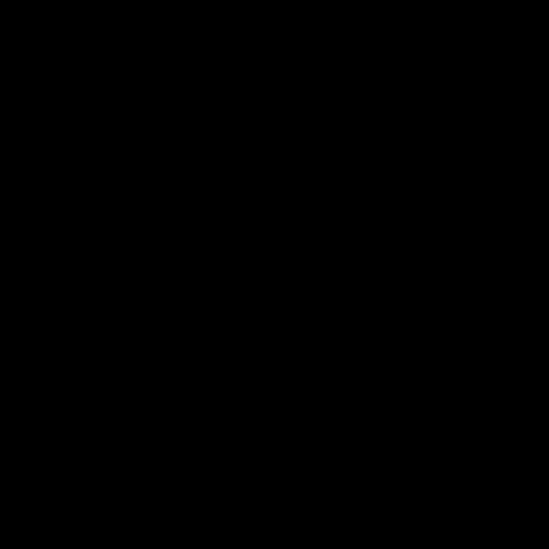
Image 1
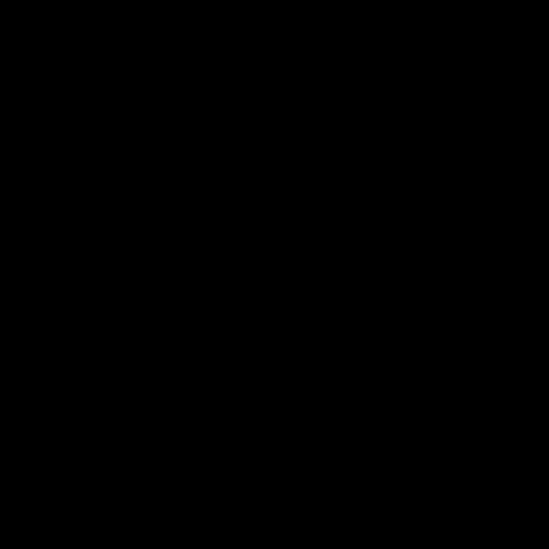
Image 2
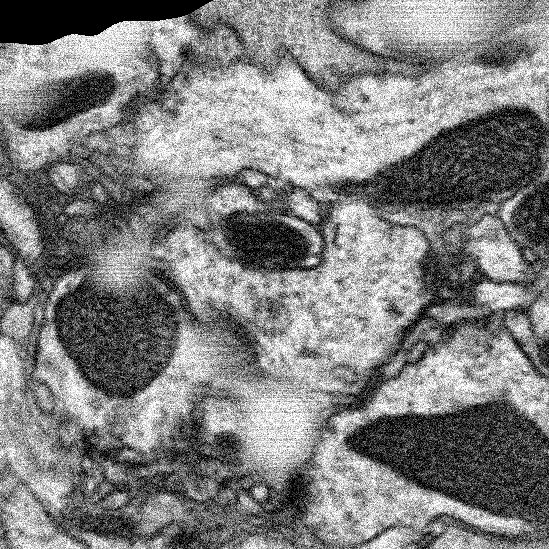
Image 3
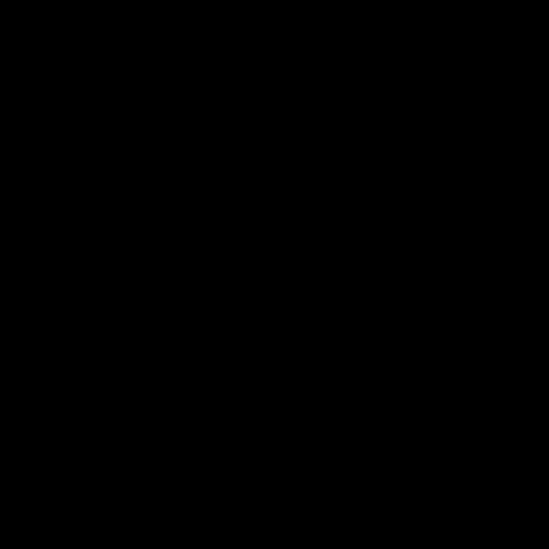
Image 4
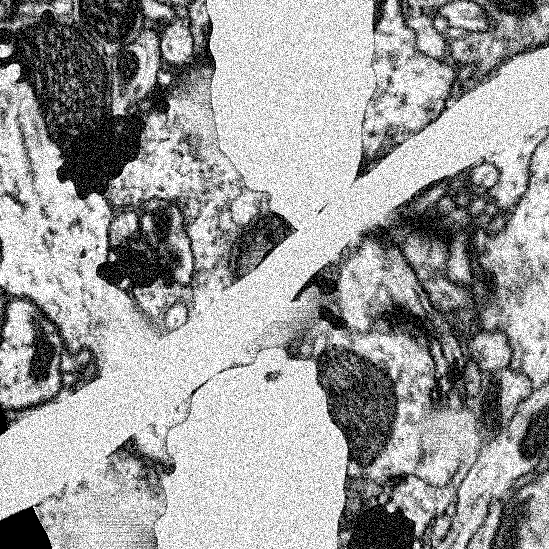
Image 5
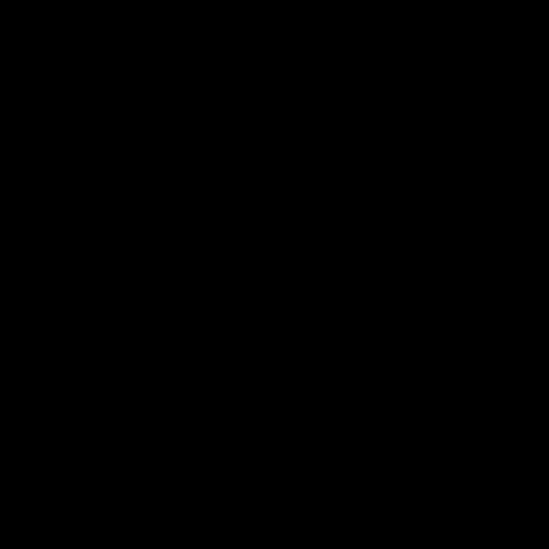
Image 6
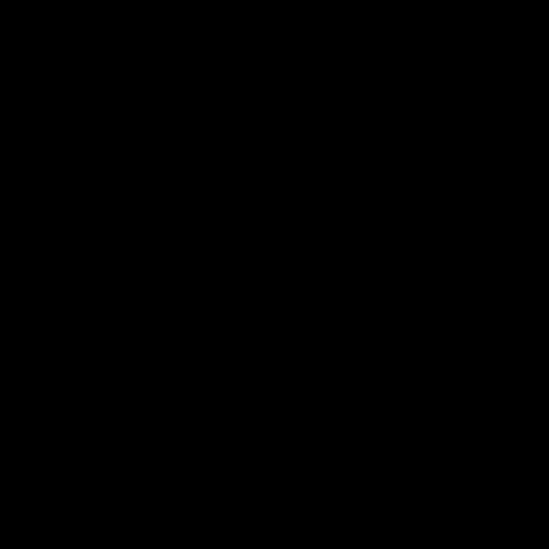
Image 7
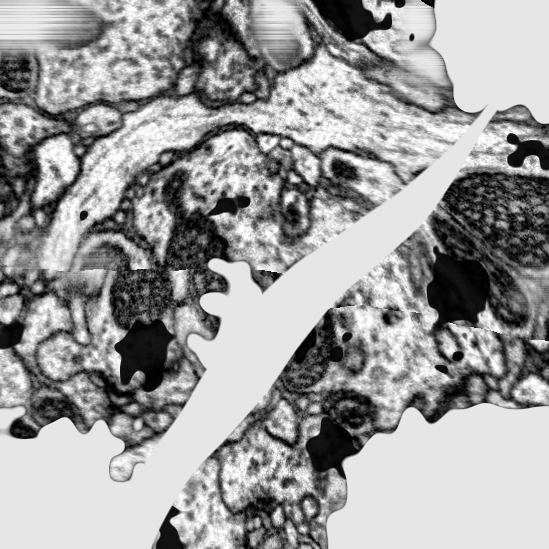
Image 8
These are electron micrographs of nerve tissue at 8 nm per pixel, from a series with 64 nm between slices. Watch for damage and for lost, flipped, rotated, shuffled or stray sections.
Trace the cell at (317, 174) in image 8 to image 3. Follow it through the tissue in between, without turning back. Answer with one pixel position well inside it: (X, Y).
(300, 204)

